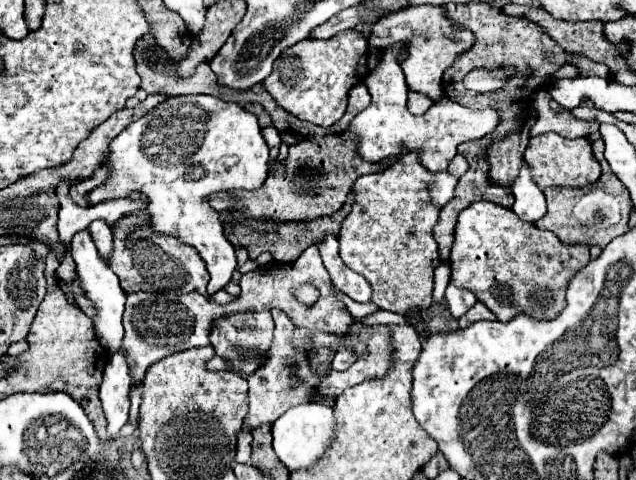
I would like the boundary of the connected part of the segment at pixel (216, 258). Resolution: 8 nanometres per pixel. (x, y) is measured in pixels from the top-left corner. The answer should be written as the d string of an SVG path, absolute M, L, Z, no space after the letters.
M208 95L168 97L166 101L150 109L144 117L128 125L108 145L108 155L104 159L104 165L108 167L108 179L88 195L88 203L96 205L100 201L108 201L114 197L128 197L128 193L132 191L146 193L149 199L147 211L152 229L156 233L178 237L184 245L190 245L200 253L210 273L208 295L214 295L220 289L224 289L236 269L236 253L234 247L224 237L220 214L208 206L205 198L208 193L214 191L258 189L264 183L264 179L270 173L268 145L260 133L258 119L252 113L246 113L236 103L226 103Z

